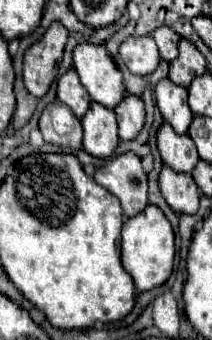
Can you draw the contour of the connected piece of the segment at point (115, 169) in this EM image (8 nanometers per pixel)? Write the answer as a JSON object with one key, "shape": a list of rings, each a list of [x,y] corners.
{"shape":[[[126,152],[98,168],[94,180],[120,200],[126,216],[140,214],[148,204],[146,172],[134,152]]]}

